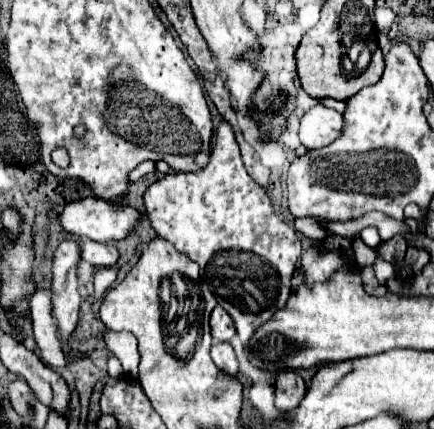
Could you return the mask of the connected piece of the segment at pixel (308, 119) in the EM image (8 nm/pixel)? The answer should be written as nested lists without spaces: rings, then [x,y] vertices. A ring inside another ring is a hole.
[[[318,102],[300,118],[298,136],[300,136],[300,142],[308,150],[312,150],[334,142],[340,130],[342,130],[342,114]]]

